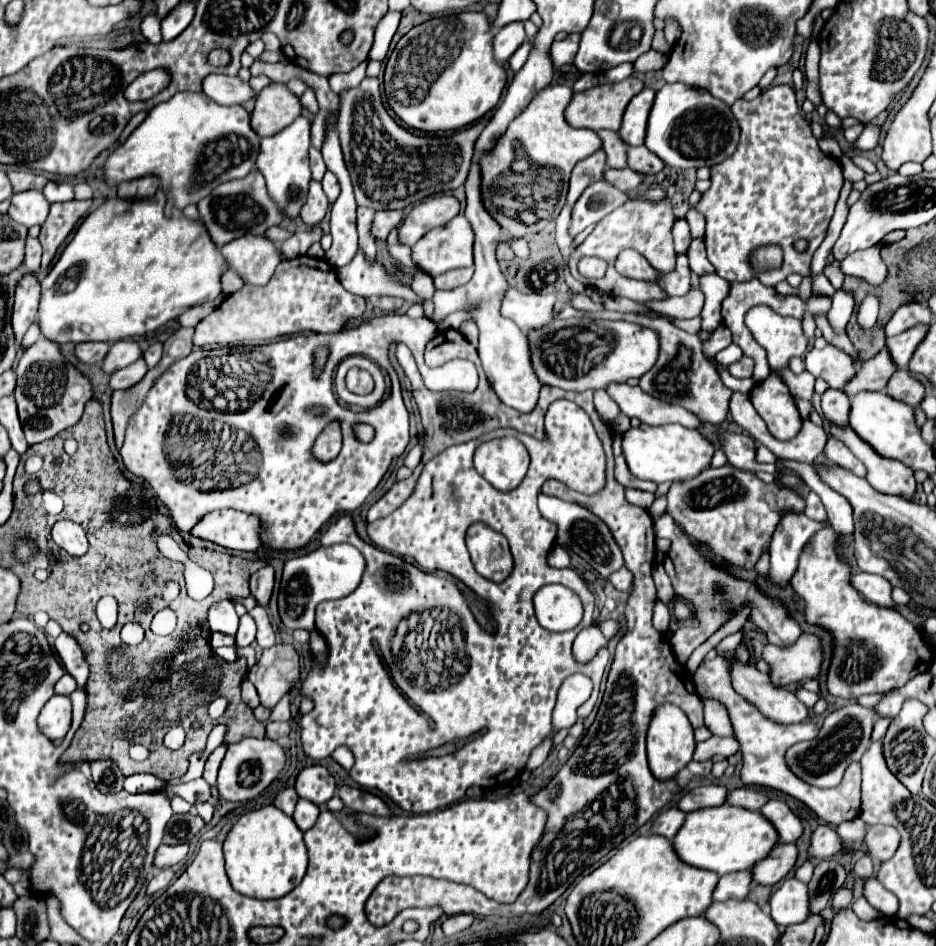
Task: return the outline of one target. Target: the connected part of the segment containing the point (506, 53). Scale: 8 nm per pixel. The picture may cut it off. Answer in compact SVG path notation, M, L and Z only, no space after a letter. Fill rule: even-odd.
M509 23L505 25L497 35L495 35L495 41L493 41L493 47L495 47L495 59L505 65L507 59L519 49L519 45L525 41L525 29L523 29L523 23Z

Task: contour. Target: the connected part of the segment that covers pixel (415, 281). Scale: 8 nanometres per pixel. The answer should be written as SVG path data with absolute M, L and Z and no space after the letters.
M420 269L413 271L411 287L420 298L425 300L432 299L435 293L433 278L430 278L430 275Z

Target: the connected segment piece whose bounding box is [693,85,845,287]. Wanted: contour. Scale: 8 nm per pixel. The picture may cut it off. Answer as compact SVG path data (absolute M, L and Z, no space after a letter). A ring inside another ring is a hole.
M769 87L753 101L735 101L731 109L741 129L739 145L721 165L711 167L711 189L693 205L707 219L705 245L709 261L723 279L749 281L755 275L749 265L753 249L775 243L785 253L783 267L759 273L759 281L775 287L791 273L809 277L811 257L827 235L845 181L841 165L819 149L809 121L799 113L793 87ZM797 239L809 241L805 253L795 251L793 243Z

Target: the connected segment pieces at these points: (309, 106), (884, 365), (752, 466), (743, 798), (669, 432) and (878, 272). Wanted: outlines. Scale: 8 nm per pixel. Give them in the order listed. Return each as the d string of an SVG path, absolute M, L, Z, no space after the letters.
M307 89L301 97L301 105L305 111L309 111L311 115L317 115L317 99L315 99L315 93L311 89Z
M883 349L873 359L861 363L857 373L843 385L843 391L849 397L861 391L881 391L895 371L897 371L897 365L891 361L887 349Z
M719 429L717 437L719 437L719 445L723 453L727 455L729 465L737 469L745 469L745 471L775 472L776 464L755 461L755 441L749 435L729 433L725 429Z
M741 787L741 789L729 791L729 799L725 803L735 805L735 807L743 807L743 809L749 809L749 811L759 811L767 803L767 797L759 791L755 791L755 789Z
M645 425L631 427L623 433L623 455L629 465L629 471L645 481L665 483L697 477L703 469L709 467L715 447L699 431L685 429L681 425Z
M875 245L875 247L855 251L855 253L847 255L841 261L843 275L861 277L871 285L881 285L887 277L887 265L883 263L879 251L881 251L881 245Z

